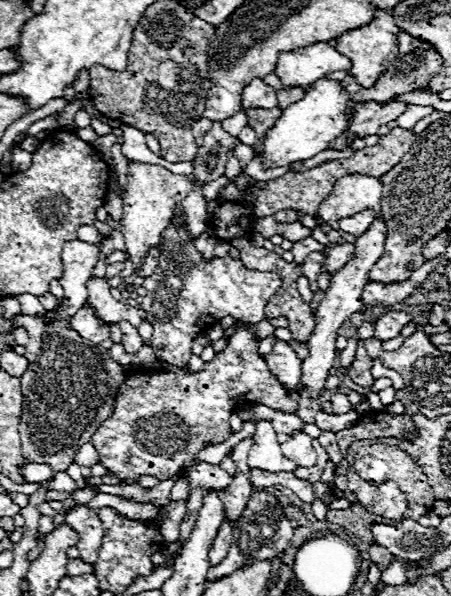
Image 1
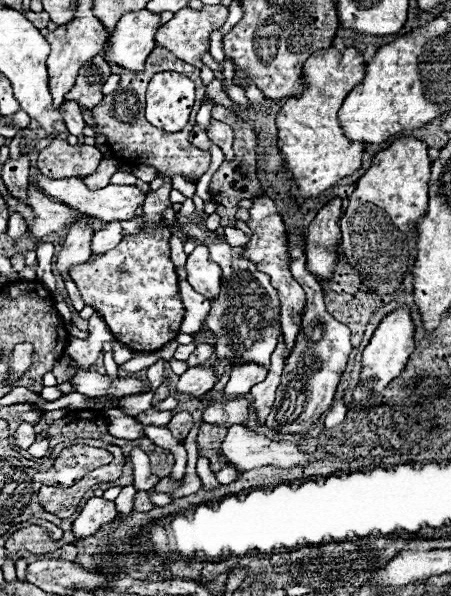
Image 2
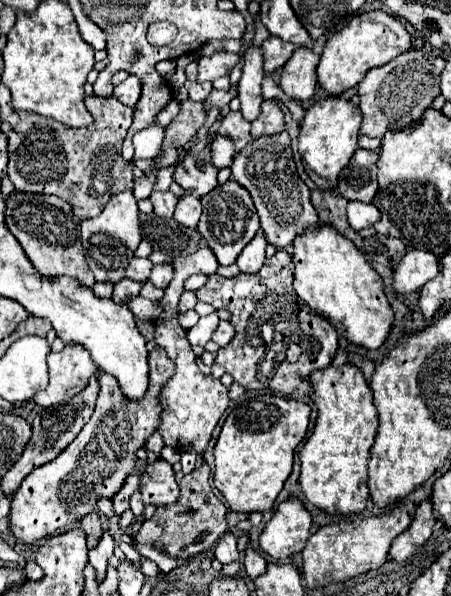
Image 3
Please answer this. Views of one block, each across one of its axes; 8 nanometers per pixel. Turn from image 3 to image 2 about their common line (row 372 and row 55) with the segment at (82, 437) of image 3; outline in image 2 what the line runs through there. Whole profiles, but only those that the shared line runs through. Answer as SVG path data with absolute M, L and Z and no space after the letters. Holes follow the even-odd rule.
M156 46L146 62L146 68L142 72L128 72L126 68L120 68L120 70L114 70L118 76L120 76L120 82L118 82L118 88L104 96L102 102L92 110L92 116L96 118L98 126L102 128L102 132L106 134L108 138L108 144L114 152L116 158L128 158L128 160L134 160L134 162L126 162L130 166L154 166L158 172L164 172L166 176L174 176L174 174L182 174L184 178L188 176L196 176L200 178L206 170L208 170L208 164L210 164L210 154L208 152L202 152L198 150L196 146L192 146L188 142L188 134L190 130L194 128L196 124L196 118L194 118L194 112L192 112L192 118L190 118L190 124L182 130L182 132L160 132L158 128L154 128L152 124L148 124L148 120L144 118L144 92L146 92L146 86L148 86L148 80L158 74L158 72L166 72L166 70L174 70L174 72L180 72L184 76L190 76L190 80L194 80L196 84L196 90L198 90L198 100L194 104L194 110L200 108L200 100L204 98L204 86L202 86L202 80L200 80L200 70L198 68L192 68L190 64L184 64L182 60L176 60L176 56L172 56L166 48L160 48Z

